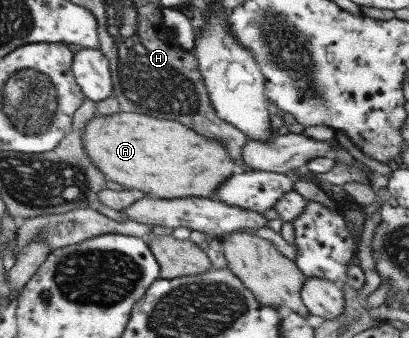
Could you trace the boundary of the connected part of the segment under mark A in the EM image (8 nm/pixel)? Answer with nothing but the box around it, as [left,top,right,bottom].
[82,111,239,199]

